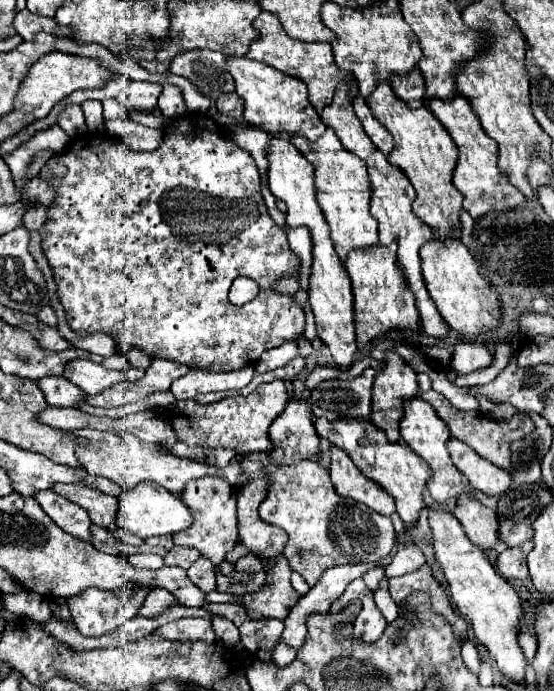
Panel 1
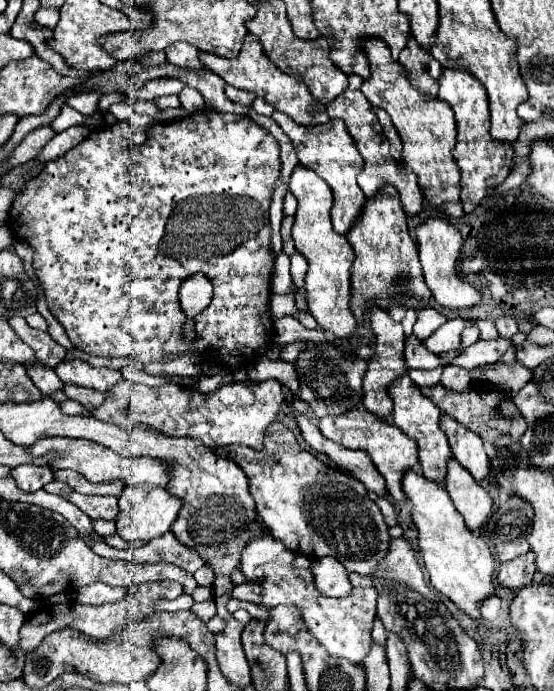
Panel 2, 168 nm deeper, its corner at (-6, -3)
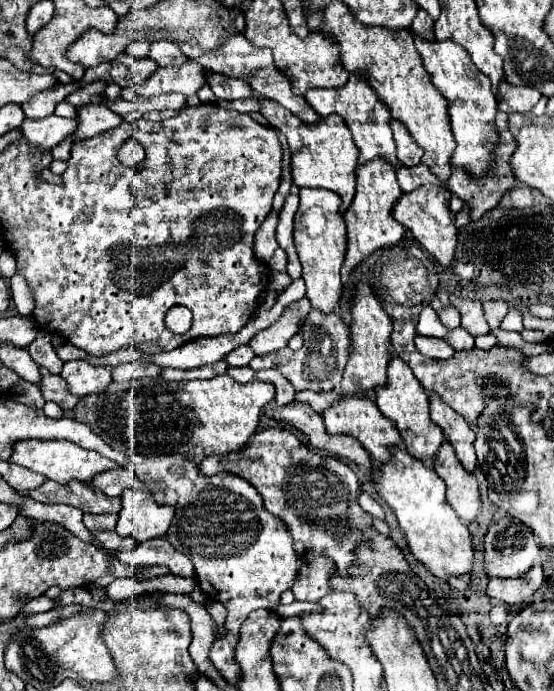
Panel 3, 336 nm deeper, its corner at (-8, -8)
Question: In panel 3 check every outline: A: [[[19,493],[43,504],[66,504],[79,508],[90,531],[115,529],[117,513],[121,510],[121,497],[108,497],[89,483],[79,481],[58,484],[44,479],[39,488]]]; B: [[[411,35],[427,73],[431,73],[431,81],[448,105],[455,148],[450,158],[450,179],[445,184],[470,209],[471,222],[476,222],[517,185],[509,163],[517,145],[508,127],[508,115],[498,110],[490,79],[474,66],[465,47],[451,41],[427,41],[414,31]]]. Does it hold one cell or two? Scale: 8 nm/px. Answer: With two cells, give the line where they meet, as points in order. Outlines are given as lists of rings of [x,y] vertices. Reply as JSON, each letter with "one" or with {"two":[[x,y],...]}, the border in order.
{"A":{"two":[[83,513],[85,511],[92,513],[116,513]]},"B":{"two":[[498,110],[494,117],[498,138],[488,172],[476,179],[466,170],[451,166]]}}

